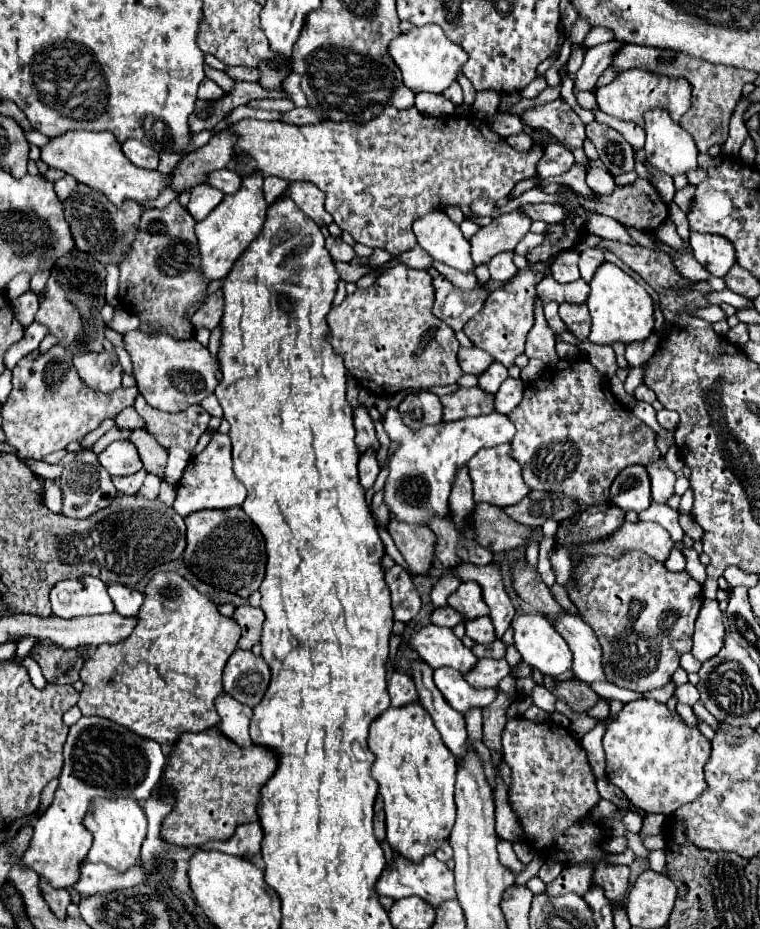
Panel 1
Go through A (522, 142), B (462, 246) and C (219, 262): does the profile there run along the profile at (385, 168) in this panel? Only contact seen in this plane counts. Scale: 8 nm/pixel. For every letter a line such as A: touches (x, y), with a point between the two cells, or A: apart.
A: touches (517, 149)
B: touches (422, 216)
C: touches (253, 172)

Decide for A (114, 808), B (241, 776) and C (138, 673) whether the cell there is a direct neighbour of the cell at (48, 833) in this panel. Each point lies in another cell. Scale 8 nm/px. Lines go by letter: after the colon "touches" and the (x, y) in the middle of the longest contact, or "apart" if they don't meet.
A: touches (87, 812)
B: touches (162, 772)
C: touches (129, 730)

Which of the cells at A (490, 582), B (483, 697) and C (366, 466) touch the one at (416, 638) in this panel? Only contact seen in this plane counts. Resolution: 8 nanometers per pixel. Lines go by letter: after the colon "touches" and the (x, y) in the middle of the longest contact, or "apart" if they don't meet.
A: apart
B: touches (449, 667)
C: apart

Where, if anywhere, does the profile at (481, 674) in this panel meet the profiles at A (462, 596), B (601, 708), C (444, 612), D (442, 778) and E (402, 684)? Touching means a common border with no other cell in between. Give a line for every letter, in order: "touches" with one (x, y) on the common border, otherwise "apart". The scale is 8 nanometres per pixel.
A: apart
B: apart
C: apart
D: apart
E: apart

